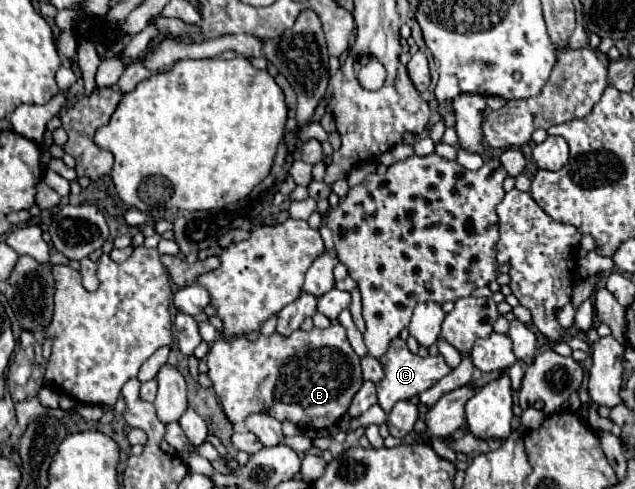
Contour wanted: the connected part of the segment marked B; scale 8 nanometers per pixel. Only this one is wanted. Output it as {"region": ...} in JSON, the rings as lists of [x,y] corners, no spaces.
{"region":[[[332,324],[330,328],[312,328],[312,330],[298,330],[290,336],[278,336],[278,332],[264,336],[258,334],[256,340],[248,340],[248,334],[224,338],[220,336],[206,356],[208,360],[208,378],[214,384],[214,392],[220,398],[222,410],[230,424],[240,424],[246,420],[246,416],[252,416],[254,412],[266,412],[274,416],[278,422],[290,420],[302,430],[314,430],[322,432],[326,428],[332,428],[342,420],[342,416],[348,412],[350,402],[354,394],[362,386],[362,370],[360,370],[360,358],[356,352],[352,352],[352,346],[346,336],[346,328],[340,324]]]}

